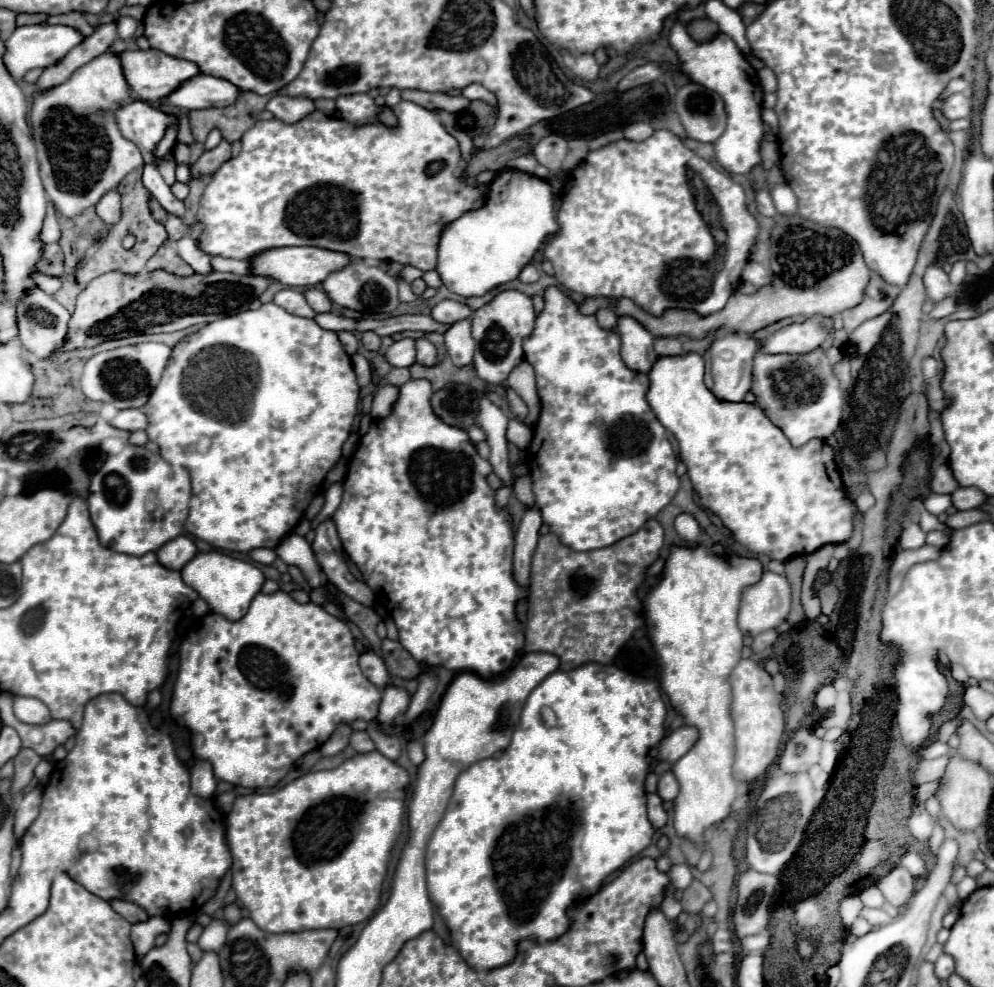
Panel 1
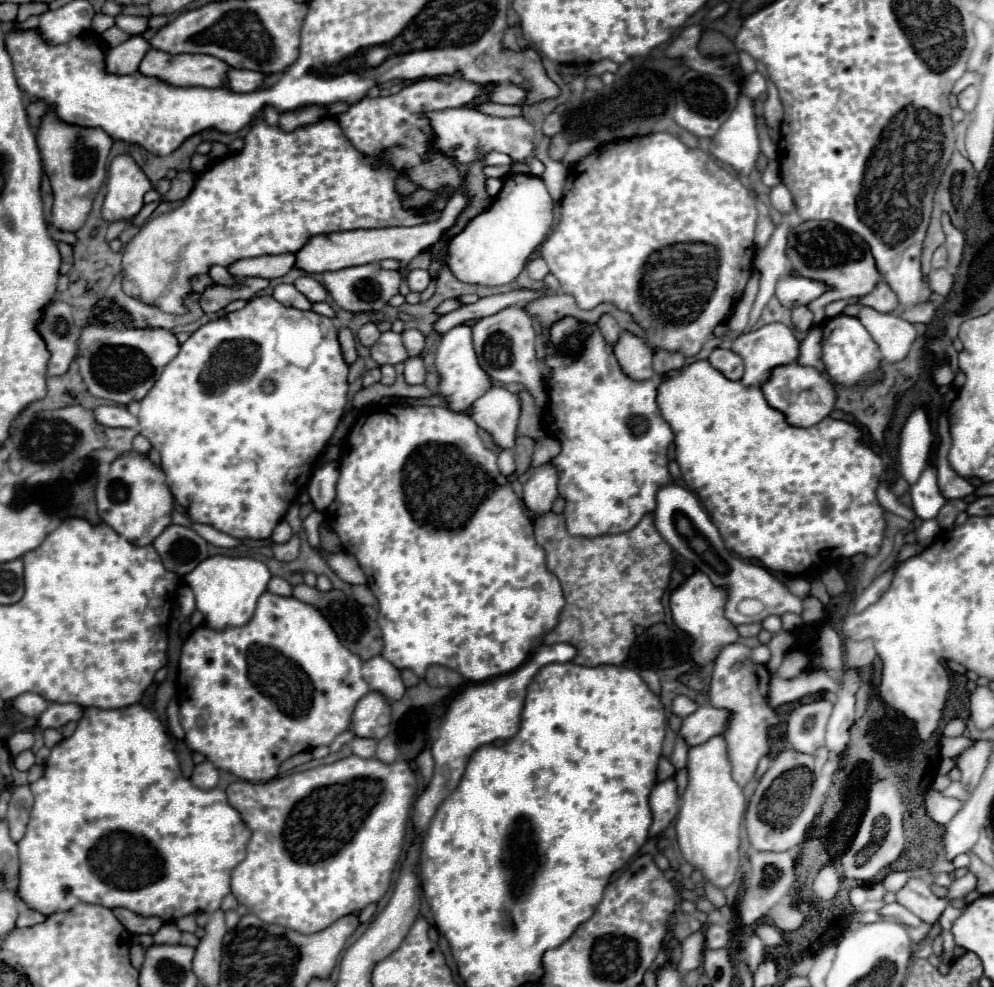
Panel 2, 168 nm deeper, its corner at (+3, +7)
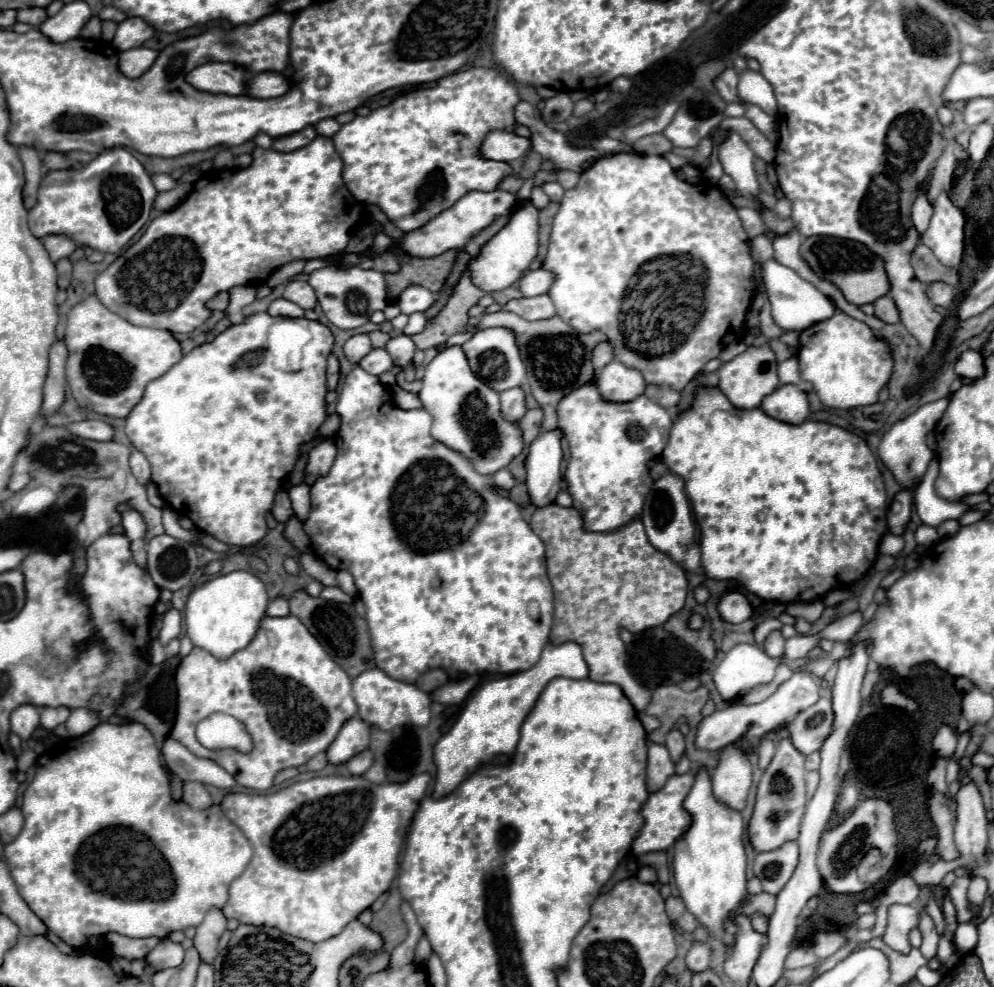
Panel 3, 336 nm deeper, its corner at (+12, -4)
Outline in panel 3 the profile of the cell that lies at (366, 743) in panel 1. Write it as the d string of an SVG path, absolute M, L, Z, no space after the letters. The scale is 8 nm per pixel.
M362 751L360 755L354 755L348 763L346 763L346 767L348 767L348 771L352 773L352 775L364 775L364 771L372 765L372 761L374 761L374 753L372 751Z

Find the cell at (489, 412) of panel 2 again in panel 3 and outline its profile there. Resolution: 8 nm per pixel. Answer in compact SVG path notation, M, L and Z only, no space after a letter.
M514 387L514 389L500 393L500 415L504 415L504 419L512 419L512 423L514 423L524 413L526 413L524 391L520 387Z

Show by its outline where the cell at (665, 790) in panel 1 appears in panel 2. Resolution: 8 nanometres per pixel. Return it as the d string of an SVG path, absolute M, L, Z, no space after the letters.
M679 736L679 738L677 738L677 746L675 746L673 754L671 754L671 762L673 762L673 766L675 766L677 770L685 768L685 764L687 764L687 752L689 752L689 746L687 746L687 742Z

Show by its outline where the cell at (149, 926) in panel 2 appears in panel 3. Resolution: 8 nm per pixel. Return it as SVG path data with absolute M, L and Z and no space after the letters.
M106 933L106 943L110 945L112 953L116 957L124 957L124 959L142 959L146 957L156 945L160 939L156 937L148 937L148 939L132 939L132 937L126 937L126 935L120 935L120 933Z

